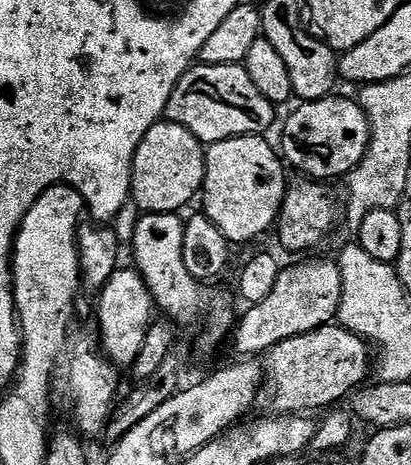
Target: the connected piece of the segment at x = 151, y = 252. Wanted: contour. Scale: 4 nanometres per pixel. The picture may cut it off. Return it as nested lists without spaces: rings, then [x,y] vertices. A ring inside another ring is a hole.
[[[145,213],[138,219],[140,221],[135,225],[135,234],[131,237],[131,249],[135,252],[133,265],[145,279],[156,310],[180,326],[191,325],[203,317],[203,334],[199,337],[199,345],[205,352],[213,352],[226,337],[228,340],[237,321],[237,312],[231,306],[230,299],[215,297],[210,284],[189,275],[189,267],[185,267],[182,244],[176,238],[175,241],[171,237],[163,238],[164,214]]]

